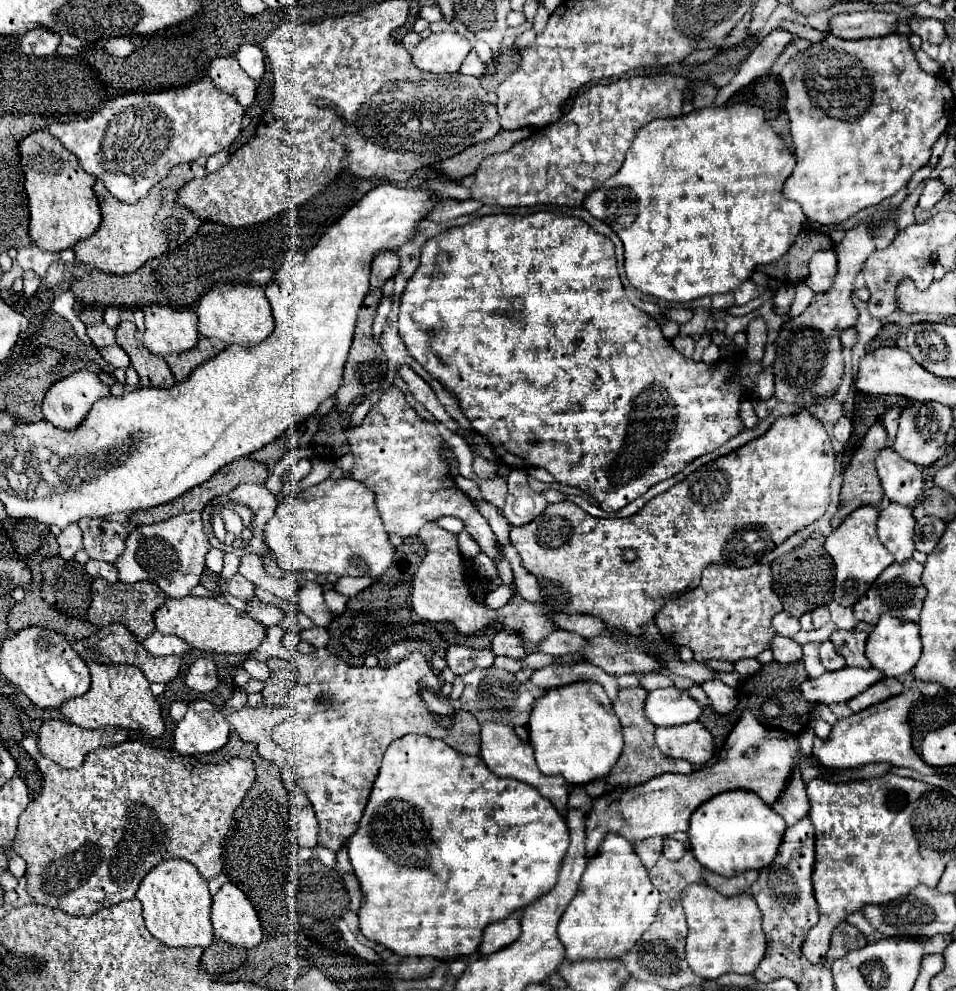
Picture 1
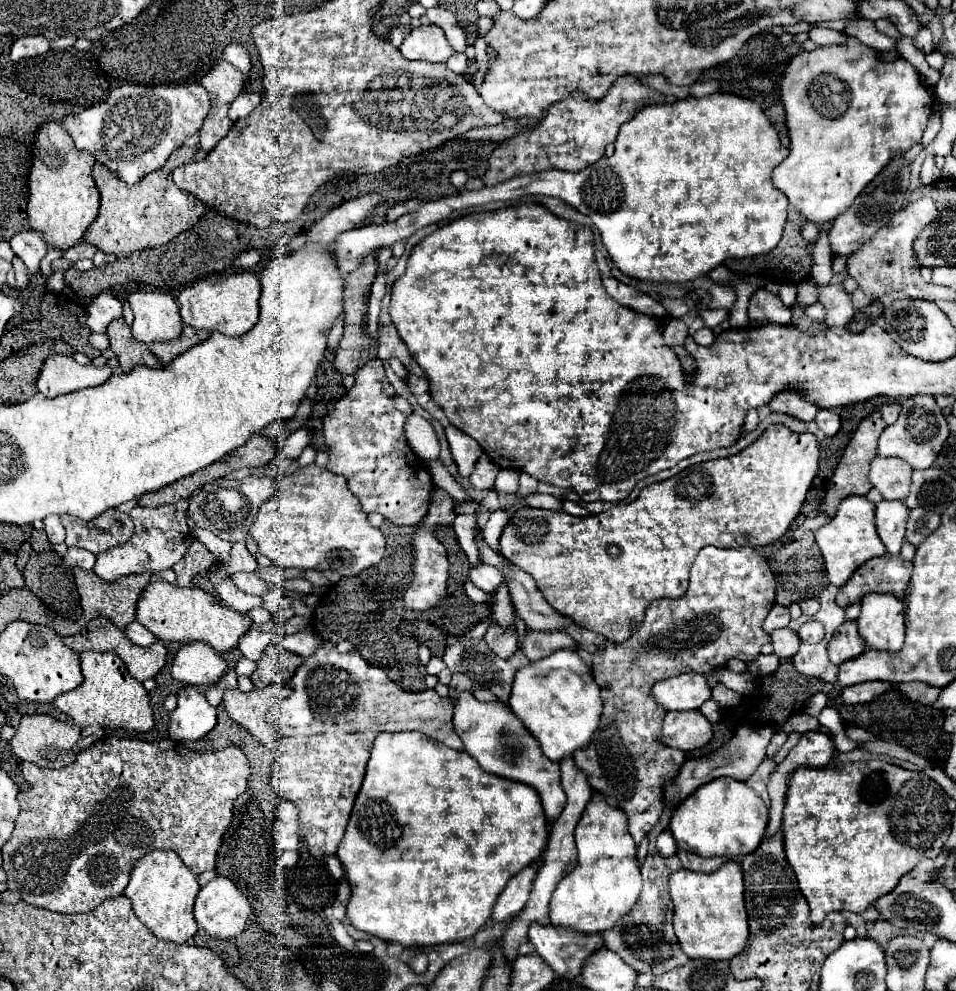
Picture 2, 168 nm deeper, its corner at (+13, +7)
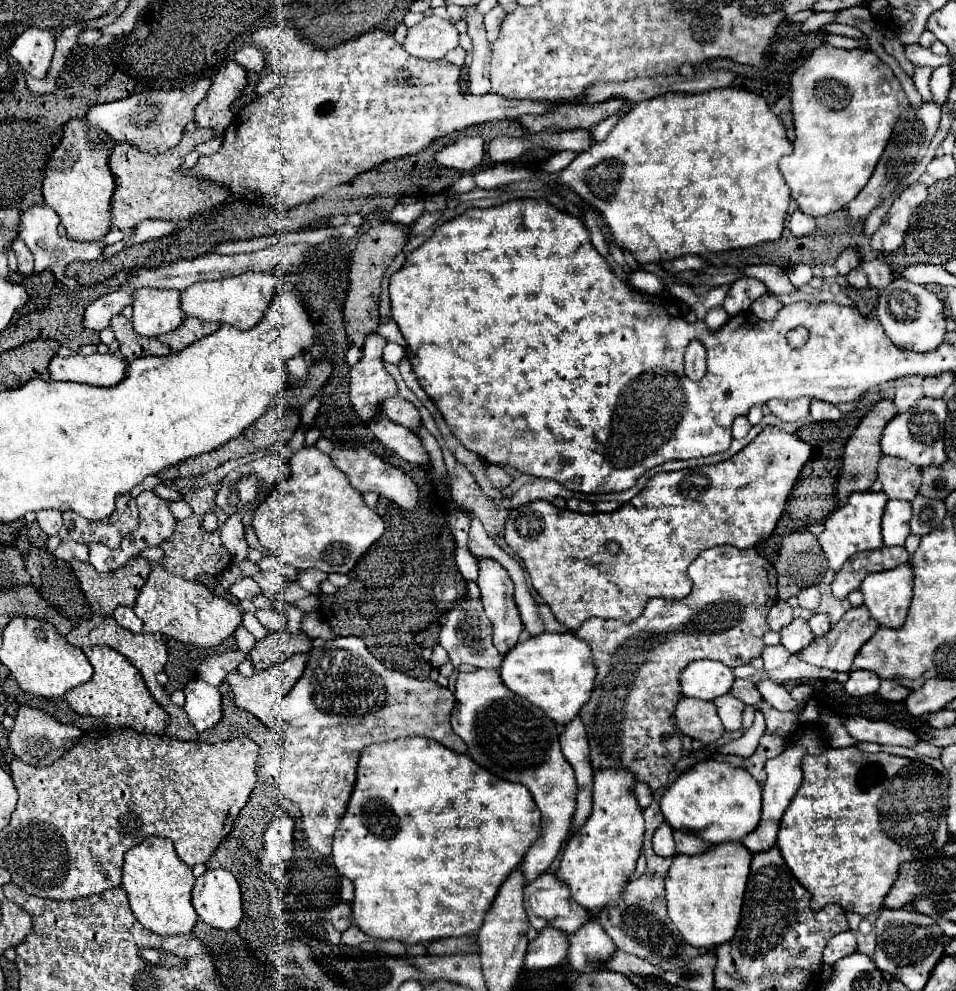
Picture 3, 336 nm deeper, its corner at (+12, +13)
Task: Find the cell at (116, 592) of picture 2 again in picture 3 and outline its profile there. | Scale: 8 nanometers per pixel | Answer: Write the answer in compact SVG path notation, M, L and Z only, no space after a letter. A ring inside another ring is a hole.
M140 555L132 557L132 559L128 561L128 565L124 565L122 569L118 569L118 571L114 571L114 573L112 573L112 571L108 571L108 573L98 573L90 563L82 563L82 561L70 561L70 565L72 565L72 571L74 571L74 575L78 577L78 581L80 581L82 589L84 589L84 593L86 593L86 599L90 601L92 611L94 611L96 615L112 615L118 605L128 605L128 607L132 607L134 601L136 601L136 597L138 597L138 593L140 593L140 589L142 589L142 585L144 585L146 579L148 579L150 569L152 569L150 561L144 559L144 557L140 557Z

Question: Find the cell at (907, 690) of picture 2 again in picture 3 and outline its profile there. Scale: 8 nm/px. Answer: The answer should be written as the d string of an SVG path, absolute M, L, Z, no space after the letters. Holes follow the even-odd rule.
M882 681L878 693L888 701L902 701L910 693L910 689L900 687L896 681Z

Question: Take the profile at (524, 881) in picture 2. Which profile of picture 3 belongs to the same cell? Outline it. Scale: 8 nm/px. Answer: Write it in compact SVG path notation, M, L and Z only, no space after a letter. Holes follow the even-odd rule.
M476 669L470 673L458 673L454 695L456 705L450 723L456 735L468 745L470 757L500 779L526 785L542 813L540 833L520 865L526 883L530 883L546 871L560 853L576 811L578 785L572 765L560 751L560 729L542 709L504 687L496 671ZM546 783L552 785L548 793L542 789Z

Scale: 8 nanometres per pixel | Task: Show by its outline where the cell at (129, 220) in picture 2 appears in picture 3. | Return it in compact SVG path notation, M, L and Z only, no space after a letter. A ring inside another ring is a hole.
M194 129L184 131L182 141L164 151L164 153L144 153L136 149L136 145L130 145L126 141L116 143L112 149L110 169L116 177L116 193L112 197L112 223L120 229L132 229L144 219L164 219L164 221L184 221L192 215L204 213L218 203L224 203L228 197L228 189L214 181L204 179L188 179L184 173L180 173L182 159L194 151L198 143L210 141L220 137L218 129Z

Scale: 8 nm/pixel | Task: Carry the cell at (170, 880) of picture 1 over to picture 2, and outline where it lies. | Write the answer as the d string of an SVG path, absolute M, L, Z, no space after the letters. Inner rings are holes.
M151 851L141 857L129 875L129 885L123 891L131 903L137 919L145 927L153 931L155 937L173 941L173 943L187 943L197 933L197 923L193 917L193 903L195 895L199 893L197 875L183 865L177 853L173 851Z

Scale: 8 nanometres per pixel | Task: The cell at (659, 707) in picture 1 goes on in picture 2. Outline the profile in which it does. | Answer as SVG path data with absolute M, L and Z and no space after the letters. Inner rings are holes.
M685 673L657 681L651 687L651 697L665 711L691 711L699 709L711 697L711 687L707 685L705 675Z

